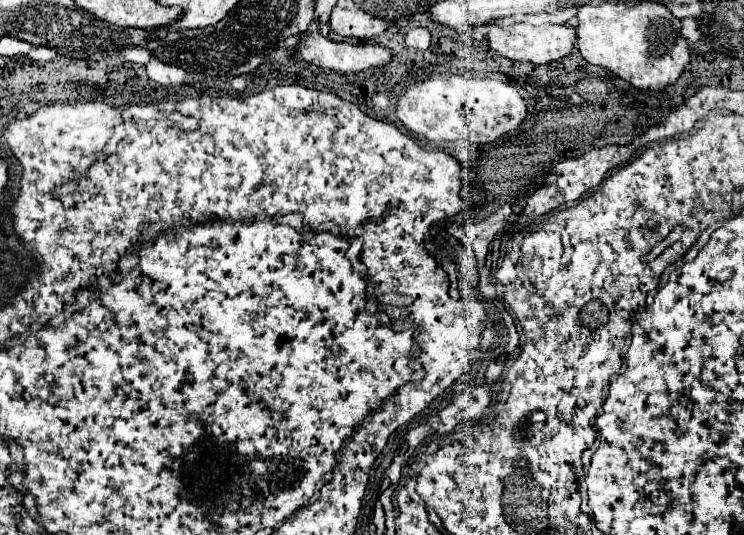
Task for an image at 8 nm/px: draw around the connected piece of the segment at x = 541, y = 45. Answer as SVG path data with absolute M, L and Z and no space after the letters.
M489 24L487 26L487 40L495 52L499 52L501 56L505 56L509 60L531 62L531 64L551 64L551 62L561 60L571 54L571 50L577 42L577 34L575 34L575 28L557 26L557 24L541 24L541 26L515 24L509 28Z

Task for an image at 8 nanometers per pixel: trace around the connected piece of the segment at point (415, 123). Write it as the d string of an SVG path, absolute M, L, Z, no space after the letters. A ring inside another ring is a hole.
M433 76L411 86L399 98L397 116L411 132L425 136L429 142L469 140L475 144L491 144L523 124L527 106L511 84L497 78L473 80L465 76Z

